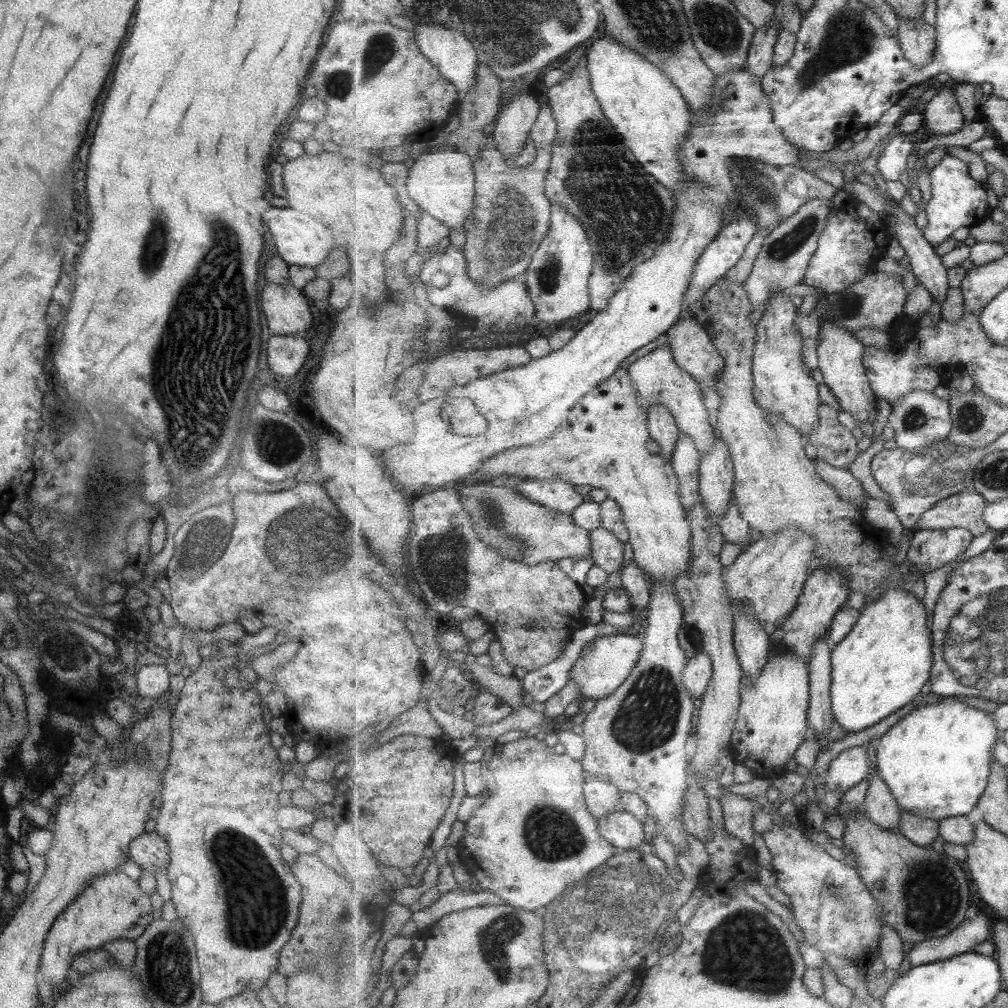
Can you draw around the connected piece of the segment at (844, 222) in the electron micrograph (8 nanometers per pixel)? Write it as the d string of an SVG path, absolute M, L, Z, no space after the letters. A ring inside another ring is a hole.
M860 202L856 206L856 216L845 216L842 208L829 216L828 226L819 242L818 252L812 259L805 284L824 290L829 294L846 292L853 284L860 282L866 275L876 270L877 264L886 256L890 240L889 221L868 204Z

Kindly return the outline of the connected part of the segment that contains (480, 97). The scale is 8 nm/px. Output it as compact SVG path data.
M480 60L479 75L477 76L475 89L472 89L469 93L466 92L465 99L457 111L459 116L463 118L463 127L451 136L443 136L441 138L442 142L445 144L456 144L456 148L458 148L460 152L469 154L473 156L475 161L479 161L481 159L483 146L488 144L489 138L492 137L493 140L496 140L494 133L493 136L489 136L489 134L485 132L485 126L496 123L499 119L502 107L504 106L502 90L506 87L507 85L504 83L504 80L495 74L492 67Z

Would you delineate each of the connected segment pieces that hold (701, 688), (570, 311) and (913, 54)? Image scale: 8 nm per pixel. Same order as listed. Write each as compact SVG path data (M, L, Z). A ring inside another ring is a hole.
M700 646L685 670L685 683L695 698L703 699L715 675L715 660Z
M553 203L550 232L524 277L531 297L538 306L538 320L548 324L561 323L593 308L591 278L595 264L594 247L586 226L568 208Z
M902 19L901 41L908 58L919 67L928 64L939 45L937 27L923 19Z

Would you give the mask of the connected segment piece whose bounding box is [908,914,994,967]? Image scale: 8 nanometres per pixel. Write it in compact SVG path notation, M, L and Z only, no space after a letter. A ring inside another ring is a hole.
M978 914L972 921L966 920L954 933L946 937L930 939L915 945L908 953L914 967L944 961L975 950L984 941L992 940L992 922L988 916Z

